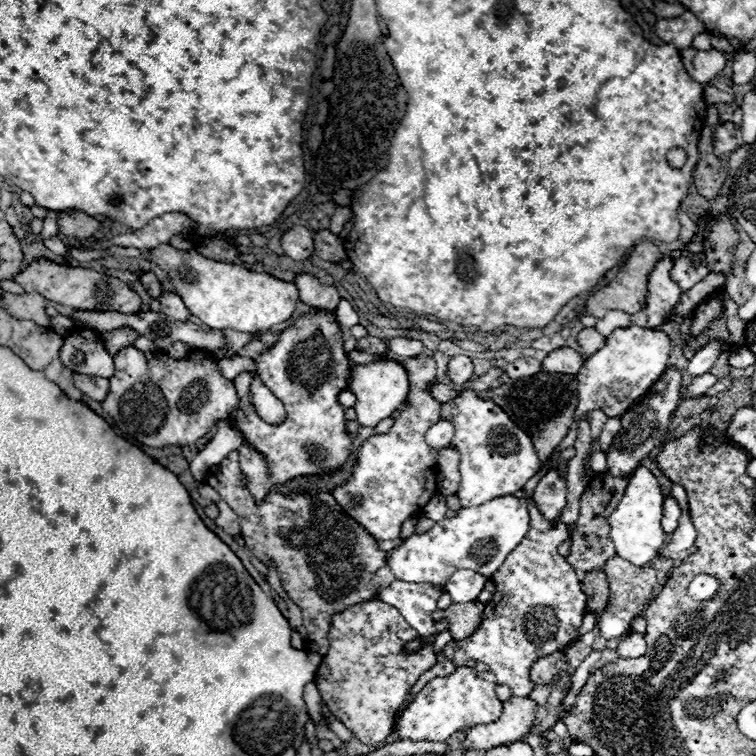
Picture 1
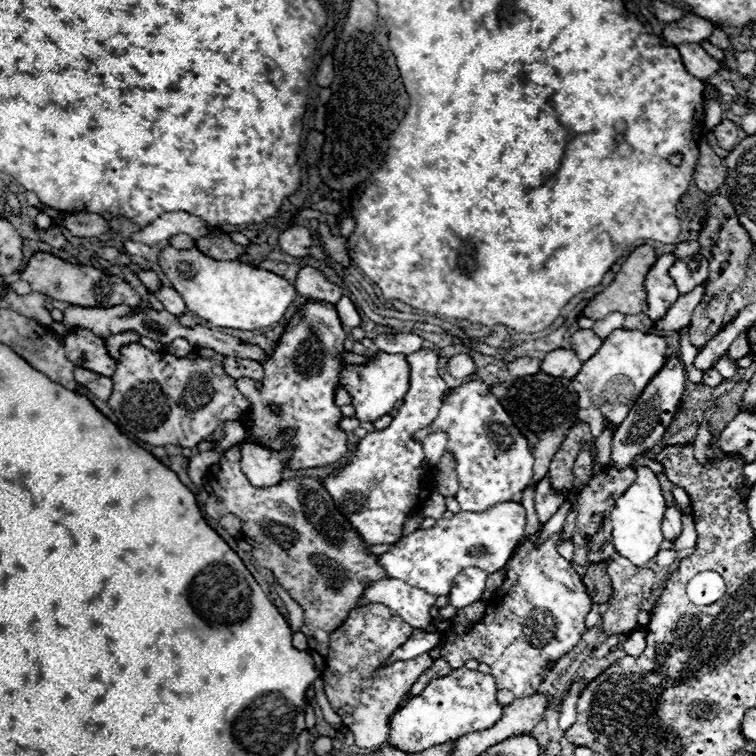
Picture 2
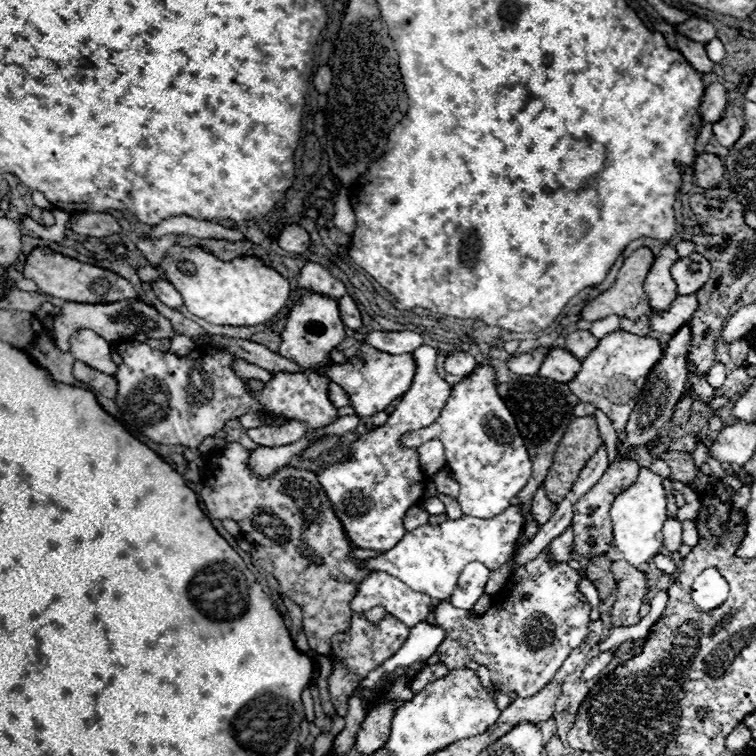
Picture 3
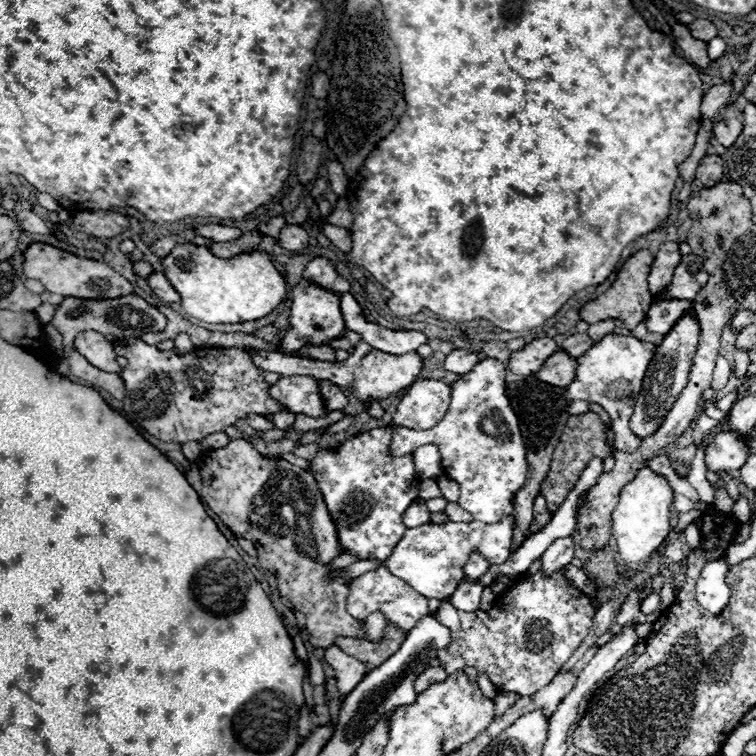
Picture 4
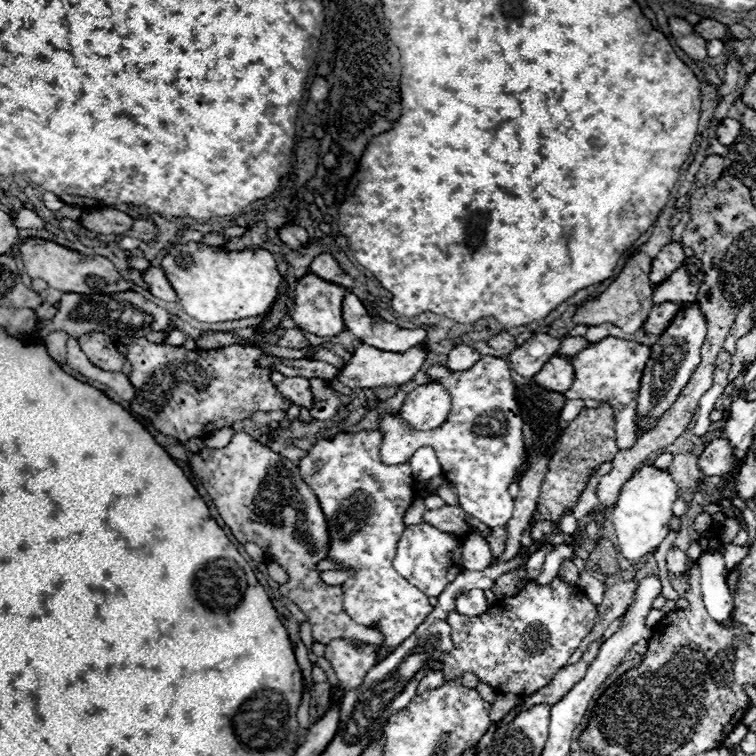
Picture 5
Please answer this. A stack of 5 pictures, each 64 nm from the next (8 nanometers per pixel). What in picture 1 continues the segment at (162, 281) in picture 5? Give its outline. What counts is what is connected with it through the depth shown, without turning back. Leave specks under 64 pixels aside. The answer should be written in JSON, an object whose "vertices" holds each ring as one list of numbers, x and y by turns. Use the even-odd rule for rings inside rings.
{"vertices":[[162,292,160,304,162,304,162,312,176,320,188,320,192,316,188,308,184,306,184,302,180,300,180,296,176,296,174,292]]}

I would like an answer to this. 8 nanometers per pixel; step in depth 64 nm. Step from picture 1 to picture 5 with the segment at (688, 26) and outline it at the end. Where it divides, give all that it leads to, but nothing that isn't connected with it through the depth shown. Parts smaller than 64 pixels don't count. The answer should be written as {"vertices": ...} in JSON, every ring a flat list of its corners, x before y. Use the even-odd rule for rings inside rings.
{"vertices":[[702,20,700,24,696,24,696,32,704,38,704,40,724,40,726,38,726,26,718,20]]}

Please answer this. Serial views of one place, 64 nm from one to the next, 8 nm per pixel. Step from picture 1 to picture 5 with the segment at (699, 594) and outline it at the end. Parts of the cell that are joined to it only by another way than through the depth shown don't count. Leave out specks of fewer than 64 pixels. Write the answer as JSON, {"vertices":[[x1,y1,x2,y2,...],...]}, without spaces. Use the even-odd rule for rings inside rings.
{"vertices":[[704,552,698,558,698,566,700,566,700,590,702,590,702,598,704,598,704,606,708,610,708,614,726,626,732,626,732,610,734,610,734,602,732,602,732,594,726,586,726,580,722,576,724,572,724,556,720,552]]}

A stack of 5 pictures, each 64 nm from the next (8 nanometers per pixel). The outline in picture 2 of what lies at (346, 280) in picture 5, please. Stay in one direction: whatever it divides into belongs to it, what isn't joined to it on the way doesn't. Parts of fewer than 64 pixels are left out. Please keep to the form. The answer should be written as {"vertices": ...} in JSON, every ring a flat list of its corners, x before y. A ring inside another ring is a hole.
{"vertices":[[304,266,298,272,296,278,296,292,308,300,318,300,318,302,332,302,336,304,342,298,342,288,338,284,332,284,324,278,324,274,318,268]]}

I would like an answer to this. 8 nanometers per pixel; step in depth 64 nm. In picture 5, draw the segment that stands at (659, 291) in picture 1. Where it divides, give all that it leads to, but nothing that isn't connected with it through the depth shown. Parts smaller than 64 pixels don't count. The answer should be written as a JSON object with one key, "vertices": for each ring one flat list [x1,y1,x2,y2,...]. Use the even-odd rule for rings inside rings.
{"vertices":[[680,242,666,244,658,252,658,256,652,260,652,270,650,270,652,284,660,284,662,280,666,280,666,276,670,276,676,268,680,268,684,264,684,260,686,260,684,246]]}

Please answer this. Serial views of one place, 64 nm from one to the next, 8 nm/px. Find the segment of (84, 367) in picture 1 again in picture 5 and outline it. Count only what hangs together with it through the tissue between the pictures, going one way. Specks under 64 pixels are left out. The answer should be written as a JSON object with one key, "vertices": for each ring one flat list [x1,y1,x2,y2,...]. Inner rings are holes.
{"vertices":[[90,332,90,334,80,336,78,342,94,366,108,370,108,372,120,372,122,370,126,356,116,350,116,346,112,344,112,340,108,336,104,336,100,332]]}

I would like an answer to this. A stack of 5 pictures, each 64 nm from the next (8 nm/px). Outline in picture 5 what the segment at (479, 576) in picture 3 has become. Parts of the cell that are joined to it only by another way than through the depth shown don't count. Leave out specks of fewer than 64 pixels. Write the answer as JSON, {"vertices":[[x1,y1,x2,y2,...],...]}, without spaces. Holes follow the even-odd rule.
{"vertices":[[472,536,470,538,470,548,462,548,462,560,464,568,468,570,484,570,492,564,492,552,490,544,482,536],[472,590,472,592,466,592,464,596,460,596,458,604,456,604,456,610,464,616,480,616,484,612,488,612,488,600,484,596,484,590]]}

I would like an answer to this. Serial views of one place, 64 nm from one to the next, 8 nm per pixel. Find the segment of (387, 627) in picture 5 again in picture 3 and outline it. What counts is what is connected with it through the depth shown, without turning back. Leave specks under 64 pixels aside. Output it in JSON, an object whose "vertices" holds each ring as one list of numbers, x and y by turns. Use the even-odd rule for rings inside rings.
{"vertices":[[424,344,424,348,416,348,414,360,418,368,416,380,412,380,412,388,408,388,408,392,402,396,398,408,390,414,390,420,352,442,348,460,328,466,324,464,324,468,320,468,316,474,338,520,344,526,346,538,360,550,376,550,384,554,386,550,394,548,394,544,406,534,402,526,406,510,422,498,426,486,426,476,420,472,418,464,418,452,398,446,398,440,404,432,434,424,450,398,452,386,436,374,436,350,432,346],[372,572,366,576,350,602,352,612,366,612,374,606,382,606,396,620,406,626,416,626,420,620,426,620,430,614,430,598,408,588,402,580,386,574]]}

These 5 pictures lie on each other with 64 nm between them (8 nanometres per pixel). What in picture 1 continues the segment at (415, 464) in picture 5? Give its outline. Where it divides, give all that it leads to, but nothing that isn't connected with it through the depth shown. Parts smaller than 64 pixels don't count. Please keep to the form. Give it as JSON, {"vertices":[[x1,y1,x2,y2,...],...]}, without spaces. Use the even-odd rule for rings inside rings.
{"vertices":[[438,422,426,432,426,442,434,450,442,450,442,448,446,448,450,444,452,432,454,432,454,426,450,426,450,422]]}

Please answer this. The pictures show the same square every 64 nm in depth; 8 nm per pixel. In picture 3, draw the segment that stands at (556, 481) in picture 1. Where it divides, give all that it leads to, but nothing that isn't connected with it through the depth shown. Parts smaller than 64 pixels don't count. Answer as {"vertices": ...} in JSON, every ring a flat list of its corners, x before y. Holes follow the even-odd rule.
{"vertices":[[540,486,538,492,536,492,536,496,534,496,534,500,532,500,534,520,542,526,544,522,550,520,550,516,554,514,554,510,556,510,556,504,552,504,552,502,546,498,546,492,544,492,544,488]]}

